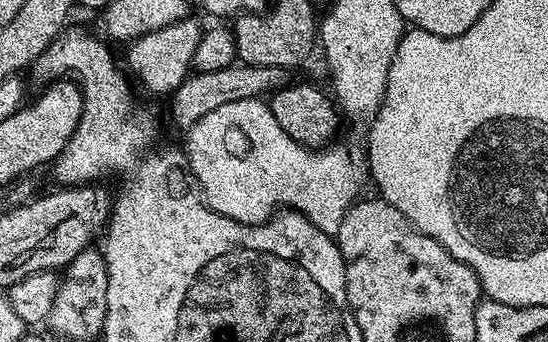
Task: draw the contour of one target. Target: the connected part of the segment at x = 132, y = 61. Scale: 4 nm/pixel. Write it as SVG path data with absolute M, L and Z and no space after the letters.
M187 18L172 22L172 26L164 26L160 30L137 37L127 47L131 48L127 50L126 60L124 59L129 75L138 76L139 82L152 95L169 97L191 75L196 46L203 31L203 25L198 25L193 18Z

